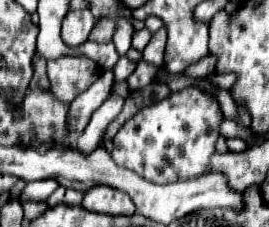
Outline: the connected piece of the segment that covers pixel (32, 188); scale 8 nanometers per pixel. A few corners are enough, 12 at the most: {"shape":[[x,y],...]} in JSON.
{"shape":[[53,178],[29,182],[22,200],[44,202],[60,184]]}

